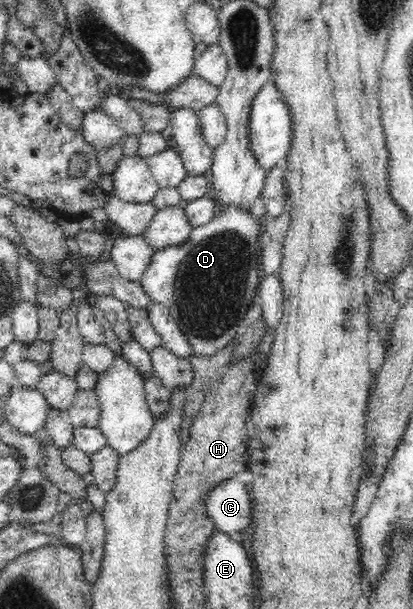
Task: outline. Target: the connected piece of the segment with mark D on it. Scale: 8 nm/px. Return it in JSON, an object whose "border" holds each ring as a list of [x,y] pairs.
{"border":[[[223,205],[218,208],[216,216],[208,224],[192,228],[189,237],[186,237],[183,243],[154,250],[152,260],[143,272],[140,282],[145,288],[145,293],[169,311],[173,321],[176,321],[189,341],[193,356],[211,356],[240,333],[243,319],[260,284],[258,277],[262,257],[261,246],[264,241],[263,234],[259,231],[261,226],[261,220],[253,218],[248,209]]]}

